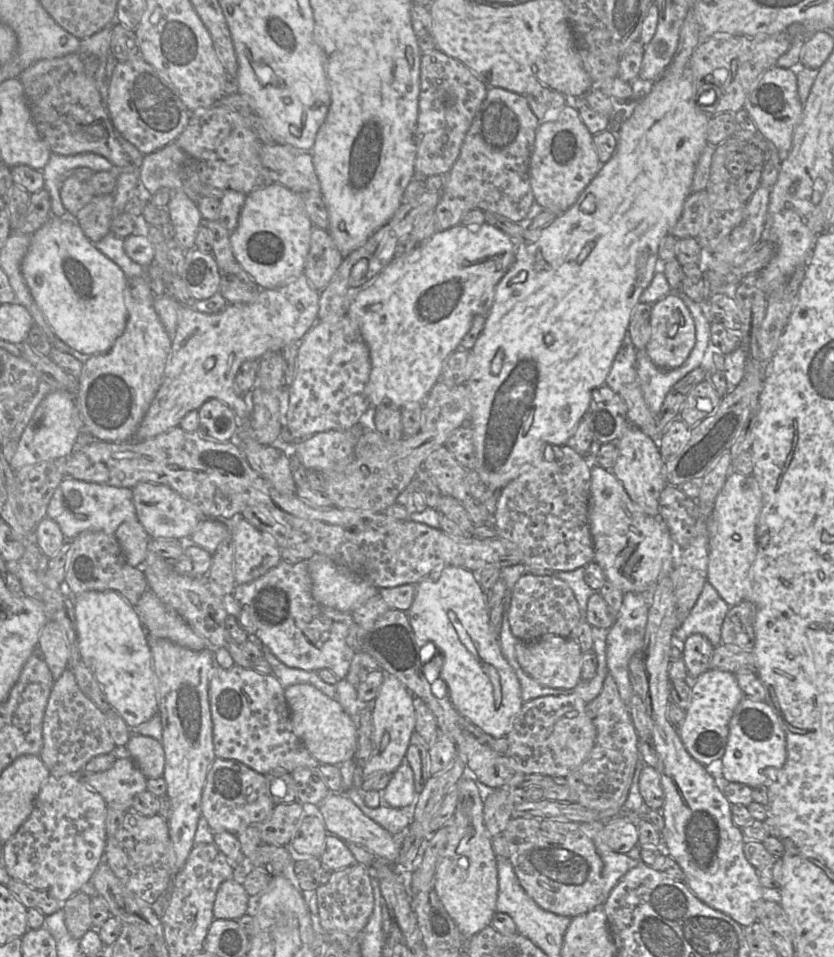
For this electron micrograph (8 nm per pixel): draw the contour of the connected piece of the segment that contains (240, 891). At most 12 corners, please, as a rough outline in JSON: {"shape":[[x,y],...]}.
{"shape":[[236,879],[222,882],[214,918],[239,919],[249,897]]}

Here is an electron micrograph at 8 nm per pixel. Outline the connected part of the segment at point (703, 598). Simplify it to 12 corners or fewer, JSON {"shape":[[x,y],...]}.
{"shape":[[708,582],[674,633],[721,644],[729,605]]}

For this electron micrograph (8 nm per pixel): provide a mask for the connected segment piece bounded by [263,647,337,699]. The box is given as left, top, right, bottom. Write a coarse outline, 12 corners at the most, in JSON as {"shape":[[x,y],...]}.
{"shape":[[266,647],[263,658],[284,689],[310,684],[329,698],[336,687],[316,671],[288,667]]}

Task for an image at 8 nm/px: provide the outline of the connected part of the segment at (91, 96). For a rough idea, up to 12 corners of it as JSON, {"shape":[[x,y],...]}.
{"shape":[[80,52],[17,79],[52,154],[133,165]]}

